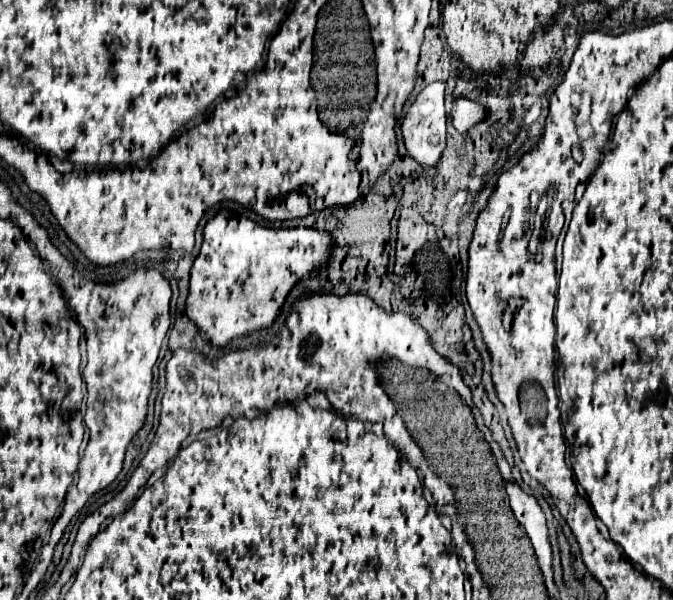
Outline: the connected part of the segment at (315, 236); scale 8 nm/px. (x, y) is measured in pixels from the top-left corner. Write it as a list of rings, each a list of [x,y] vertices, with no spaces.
[[[220,208],[218,214],[214,218],[210,218],[204,226],[204,240],[202,240],[202,246],[200,246],[200,252],[198,256],[194,258],[192,262],[192,268],[190,268],[190,294],[188,294],[188,300],[186,300],[186,314],[190,316],[190,320],[198,326],[198,330],[218,348],[224,348],[228,346],[234,338],[240,338],[240,336],[246,336],[246,334],[252,334],[252,332],[260,332],[260,330],[268,330],[272,324],[274,324],[274,318],[278,316],[278,310],[282,308],[288,292],[292,290],[292,286],[300,280],[300,276],[308,276],[314,268],[320,268],[326,264],[326,258],[328,254],[332,252],[332,238],[328,232],[320,232],[320,230],[314,230],[314,228],[306,228],[306,226],[296,226],[296,228],[286,228],[284,224],[276,226],[276,228],[268,228],[268,226],[262,226],[246,216],[236,216],[232,210],[228,208]]]

